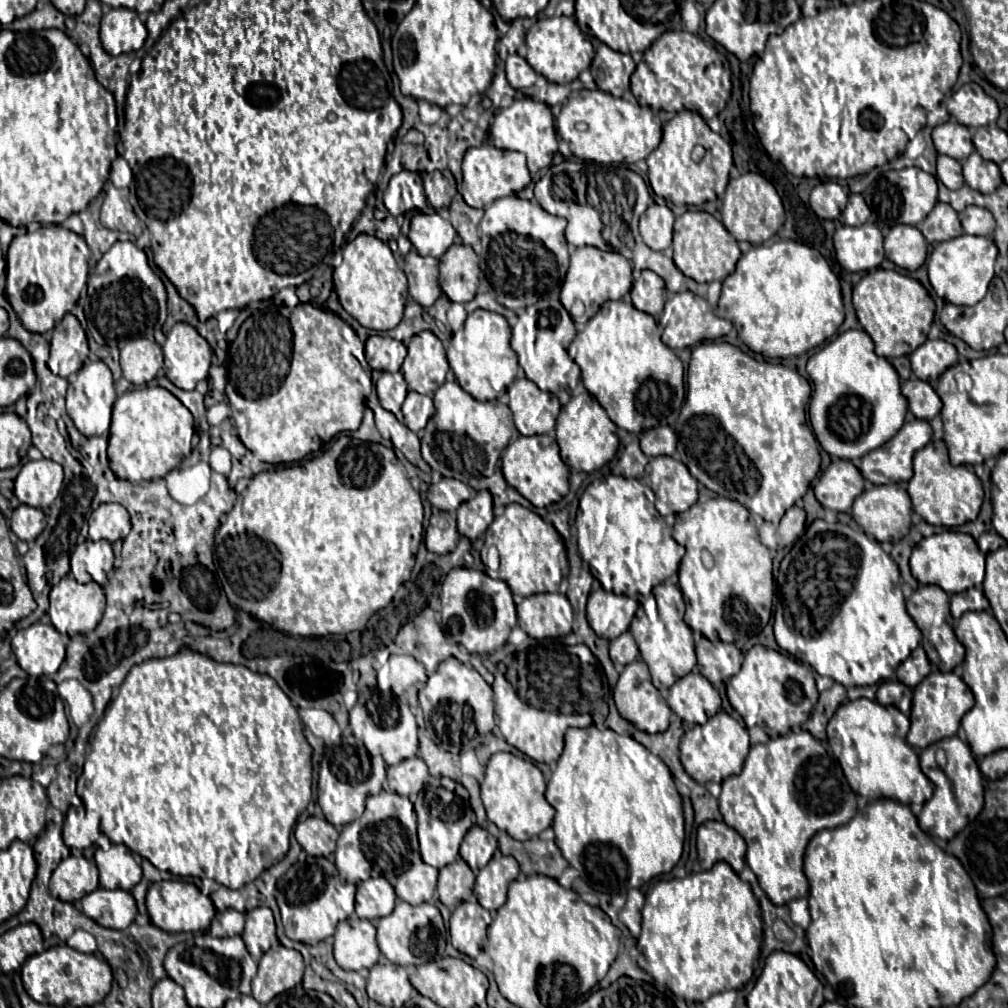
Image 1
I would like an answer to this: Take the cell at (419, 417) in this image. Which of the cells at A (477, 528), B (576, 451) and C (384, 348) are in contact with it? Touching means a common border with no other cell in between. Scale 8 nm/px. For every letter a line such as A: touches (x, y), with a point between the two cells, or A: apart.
A: apart
B: apart
C: apart

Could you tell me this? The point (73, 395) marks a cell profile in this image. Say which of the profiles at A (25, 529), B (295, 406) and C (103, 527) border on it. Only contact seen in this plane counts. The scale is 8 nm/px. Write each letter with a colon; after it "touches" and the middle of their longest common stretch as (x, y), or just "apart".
A: apart
B: apart
C: apart

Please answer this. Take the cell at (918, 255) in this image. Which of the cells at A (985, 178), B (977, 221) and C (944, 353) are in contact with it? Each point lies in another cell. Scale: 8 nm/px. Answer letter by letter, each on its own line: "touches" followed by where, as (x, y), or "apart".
A: apart
B: apart
C: apart

